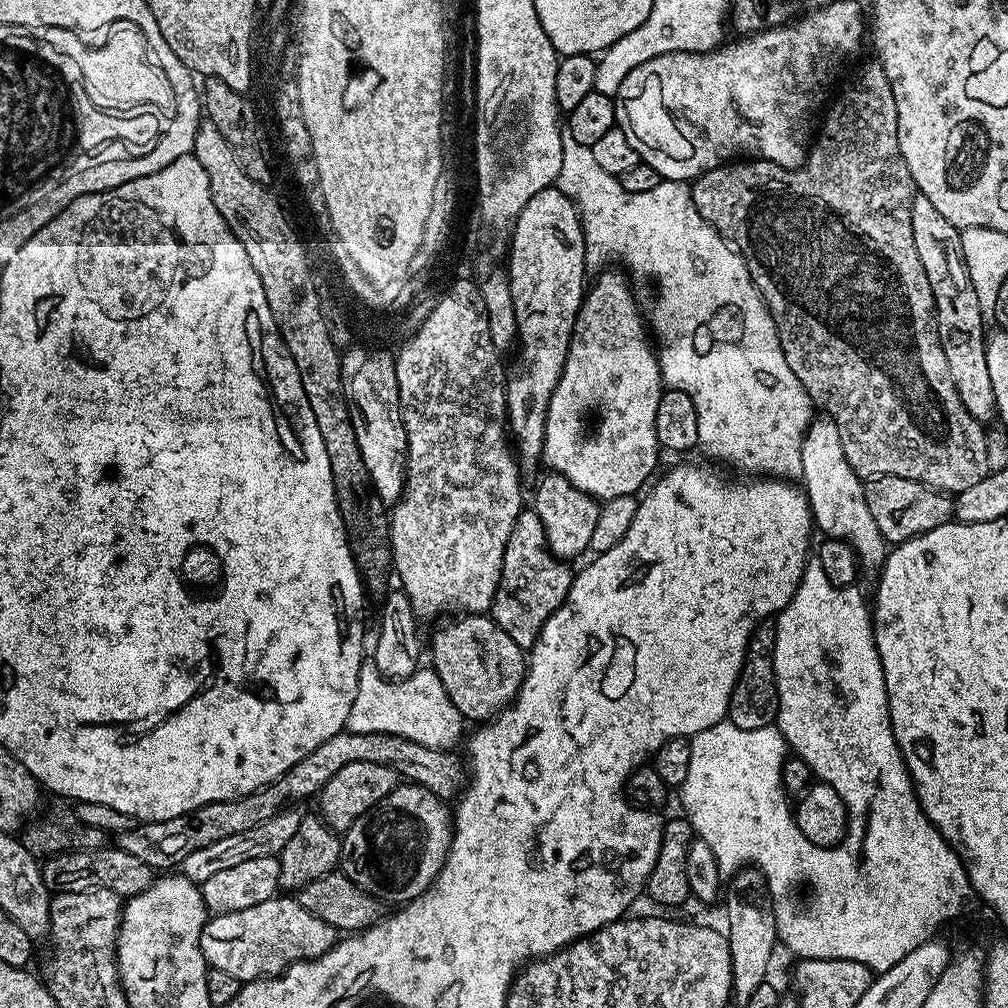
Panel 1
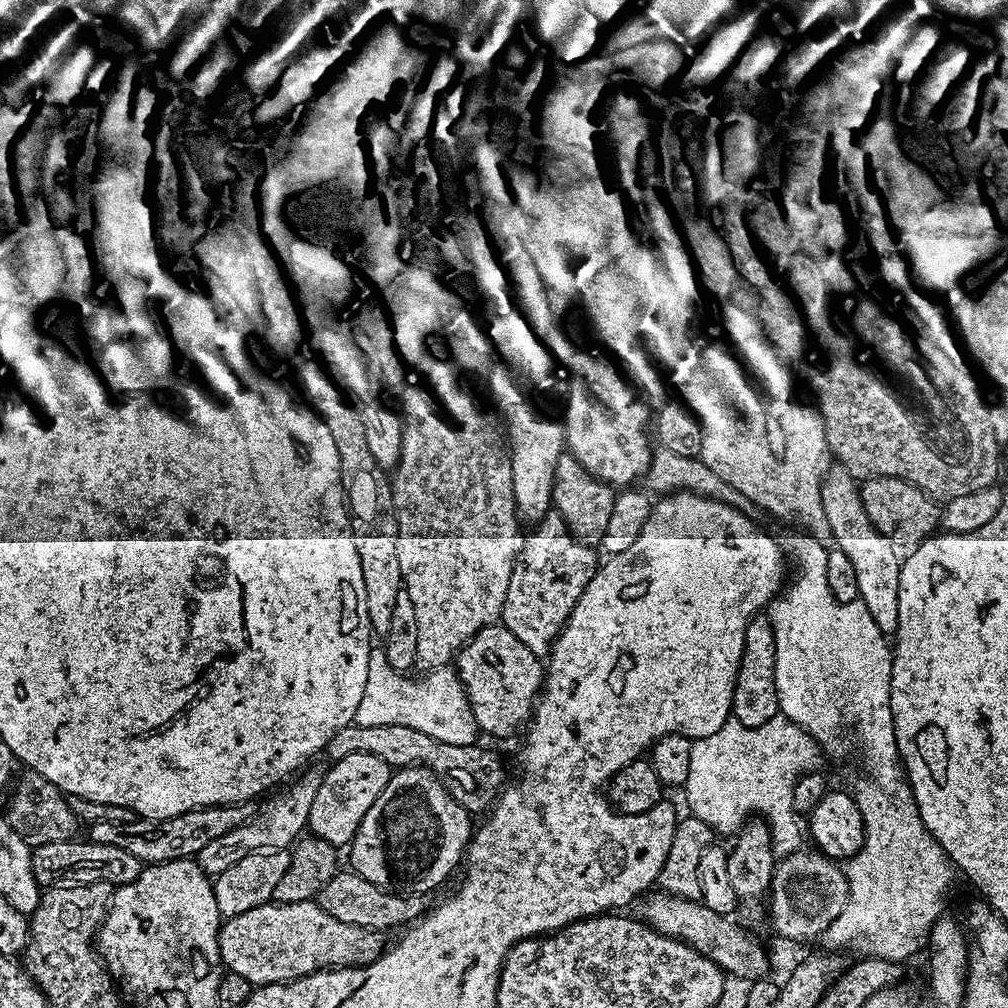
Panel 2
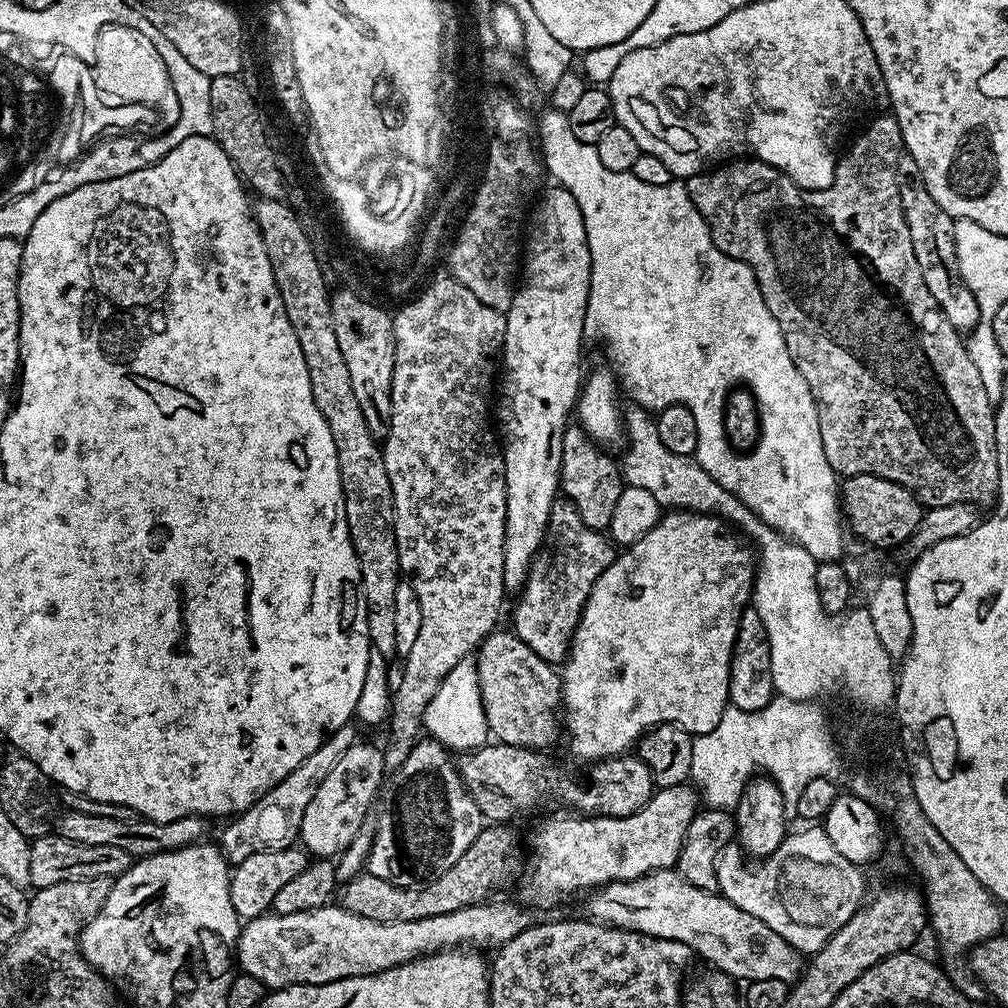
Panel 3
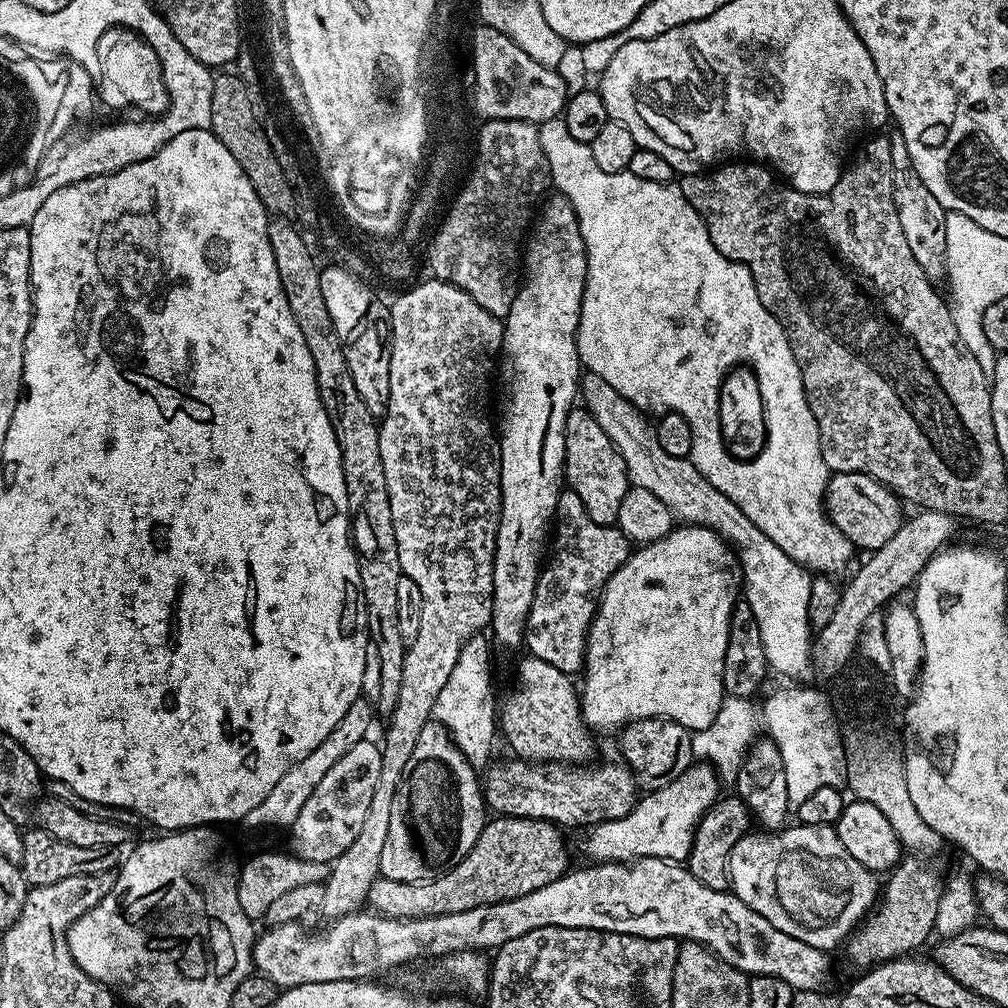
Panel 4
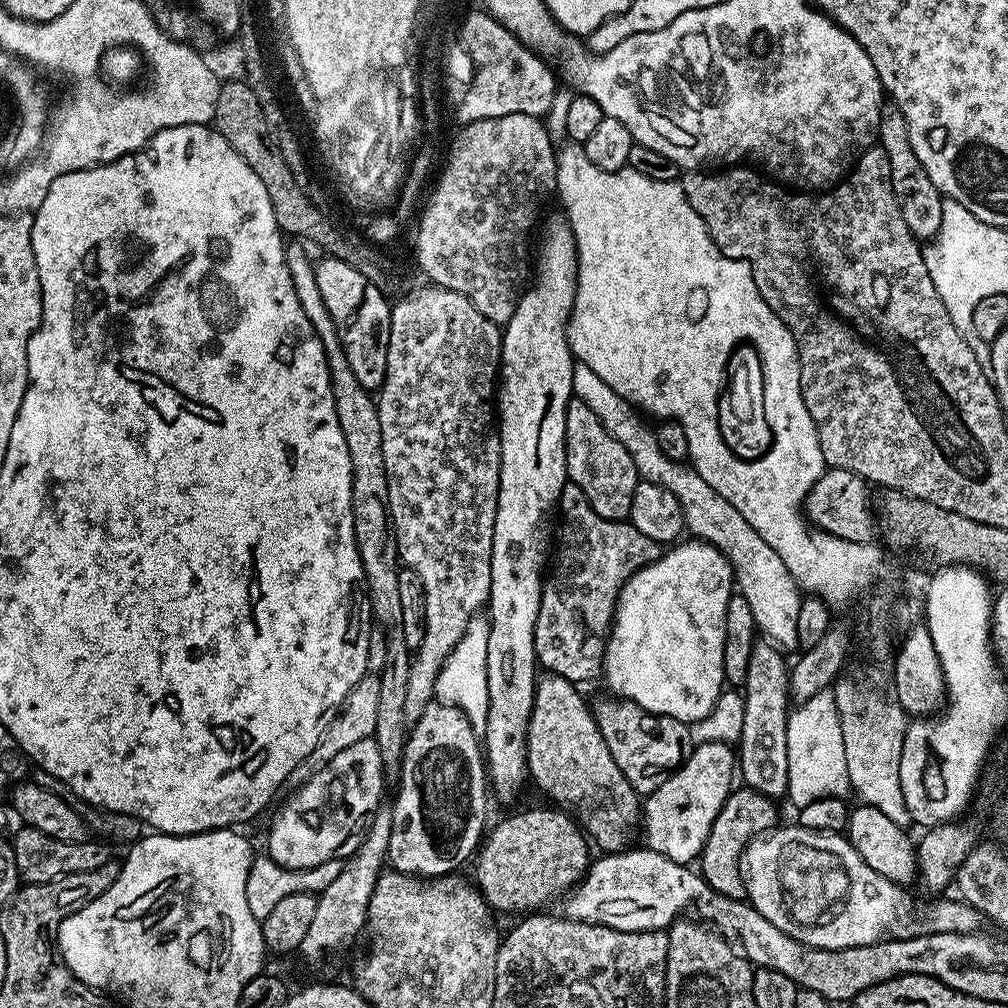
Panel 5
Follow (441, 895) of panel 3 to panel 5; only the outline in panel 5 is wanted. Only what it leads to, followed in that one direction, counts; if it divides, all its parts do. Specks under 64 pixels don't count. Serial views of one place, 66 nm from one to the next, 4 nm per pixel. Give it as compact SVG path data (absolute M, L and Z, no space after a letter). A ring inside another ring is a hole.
M556 806L550 807L552 808L528 808L525 812L516 812L513 816L498 821L493 828L491 825L490 831L483 837L478 855L474 860L474 865L476 864L474 884L487 902L489 909L496 911L497 908L500 912L523 911L522 913L540 910L543 909L540 908L543 904L548 904L551 900L559 901L583 880L590 863L589 841L581 825L573 817L572 821L567 816L569 815L567 811Z

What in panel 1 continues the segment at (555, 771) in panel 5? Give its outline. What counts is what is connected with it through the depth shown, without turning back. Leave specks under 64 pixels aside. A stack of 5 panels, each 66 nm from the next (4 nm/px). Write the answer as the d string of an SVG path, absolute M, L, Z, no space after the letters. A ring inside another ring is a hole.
M460 614L452 620L436 637L432 640L432 661L430 661L431 667L438 674L438 678L442 678L442 684L446 686L446 690L450 694L450 698L454 702L454 706L458 706L458 710L469 721L476 720L475 722L487 722L492 719L493 716L499 716L500 711L508 707L509 704L515 700L518 690L522 686L524 681L524 674L526 671L526 652L525 649L518 646L518 642L514 642L514 638L510 638L510 634L506 634L506 630L502 630L502 626L498 626L496 621L492 619L488 614Z

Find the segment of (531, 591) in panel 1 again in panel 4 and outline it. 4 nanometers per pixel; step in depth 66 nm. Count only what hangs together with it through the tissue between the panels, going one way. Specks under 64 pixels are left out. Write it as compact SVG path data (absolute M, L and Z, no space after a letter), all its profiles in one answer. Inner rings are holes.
M571 490L561 491L554 513L554 536L556 541L550 544L550 555L540 569L540 577L534 590L534 602L530 606L530 614L524 627L524 644L531 655L542 658L542 662L550 662L550 666L558 666L558 670L576 674L584 666L584 650L588 639L588 627L596 617L596 606L606 582L628 560L630 541L619 527L610 524L599 524L586 514L586 506L582 506L582 498Z

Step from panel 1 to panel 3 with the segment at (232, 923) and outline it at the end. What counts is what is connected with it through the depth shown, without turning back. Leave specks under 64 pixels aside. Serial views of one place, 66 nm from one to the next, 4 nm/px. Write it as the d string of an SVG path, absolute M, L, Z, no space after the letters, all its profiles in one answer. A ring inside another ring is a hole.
M495 900L413 922L375 922L347 912L339 904L327 904L297 914L267 912L241 927L234 946L236 962L245 975L258 978L265 989L275 990L291 985L325 985L342 978L373 976L446 948L471 946L496 950L522 934L522 930L532 927L534 917L508 900Z

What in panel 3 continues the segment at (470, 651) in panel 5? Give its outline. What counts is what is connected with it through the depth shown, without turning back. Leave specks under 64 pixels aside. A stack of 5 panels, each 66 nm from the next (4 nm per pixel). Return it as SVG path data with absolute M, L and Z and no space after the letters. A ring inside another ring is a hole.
M475 659L458 662L458 666L446 674L442 686L438 686L438 692L430 698L430 706L426 706L422 724L431 739L456 754L470 752L489 743L490 733L482 706Z

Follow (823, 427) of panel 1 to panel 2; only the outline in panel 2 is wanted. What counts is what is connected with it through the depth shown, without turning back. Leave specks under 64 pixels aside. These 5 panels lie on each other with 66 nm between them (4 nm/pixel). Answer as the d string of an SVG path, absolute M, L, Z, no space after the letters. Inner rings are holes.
M839 466L829 467L820 487L822 494L822 514L826 514L826 526L830 526L831 543L850 558L854 574L858 577L859 600L870 610L870 618L885 634L895 633L898 622L898 578L902 556L897 545L886 538L866 518L866 508L862 506L860 484L855 476Z

